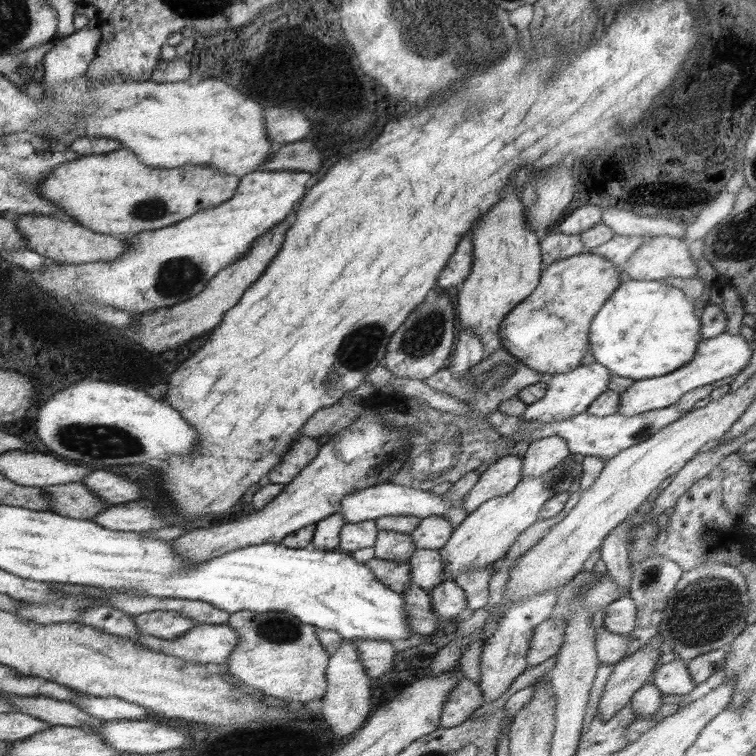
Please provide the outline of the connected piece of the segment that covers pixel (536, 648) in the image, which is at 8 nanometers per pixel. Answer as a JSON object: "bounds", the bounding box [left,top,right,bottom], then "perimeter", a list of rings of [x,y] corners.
{"bounds":[526,618,565,667],"perimeter":[[[548,618],[537,624],[526,660],[530,667],[542,664],[544,660],[556,655],[561,648],[564,637],[565,622]]]}

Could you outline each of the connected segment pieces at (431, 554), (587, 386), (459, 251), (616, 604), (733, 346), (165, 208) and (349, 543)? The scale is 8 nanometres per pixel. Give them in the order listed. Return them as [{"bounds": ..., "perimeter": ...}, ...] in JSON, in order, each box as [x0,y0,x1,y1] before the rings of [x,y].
[{"bounds":[407,549,445,592],"perimeter":[[[417,549],[407,563],[415,586],[431,592],[443,582],[445,563],[439,550]]]},{"bounds":[522,362,613,423],"perimeter":[[[592,362],[590,365],[578,366],[567,373],[544,376],[544,383],[547,384],[546,394],[527,406],[523,411],[522,421],[538,421],[538,423],[551,423],[566,420],[588,410],[592,404],[605,390],[613,378],[611,370],[599,362]]]},{"bounds":[438,235,472,292],"perimeter":[[[465,235],[459,243],[454,256],[448,261],[446,268],[439,274],[438,291],[447,292],[449,288],[459,287],[468,278],[472,270],[472,237]]]},{"bounds":[603,597,637,636],"perimeter":[[[630,597],[613,601],[606,607],[605,613],[603,627],[613,634],[629,636],[637,626],[637,607]]]},{"bounds":[616,333,754,416],"perimeter":[[[722,333],[714,338],[704,339],[696,350],[695,357],[687,365],[680,366],[672,374],[659,378],[650,378],[644,381],[634,381],[628,386],[626,392],[620,393],[620,404],[616,413],[624,416],[634,416],[648,411],[662,410],[672,406],[676,401],[683,400],[683,397],[691,390],[703,386],[714,385],[715,382],[724,378],[735,377],[749,364],[754,354],[752,344],[740,335],[740,333]]]},{"bounds":[39,148,239,239],"perimeter":[[[121,148],[109,154],[82,156],[73,162],[56,166],[40,184],[39,192],[48,201],[62,207],[65,216],[69,216],[75,223],[97,234],[126,239],[147,231],[178,225],[196,213],[223,205],[235,196],[239,184],[239,175],[226,174],[224,170],[216,170],[216,166],[188,164],[172,169],[156,168],[142,163],[134,152]]]},{"bounds":[337,520,379,554],"perimeter":[[[366,520],[357,523],[345,522],[344,526],[342,526],[342,530],[340,530],[337,550],[351,554],[355,550],[370,548],[370,546],[375,545],[378,536],[379,527],[374,521]]]}]

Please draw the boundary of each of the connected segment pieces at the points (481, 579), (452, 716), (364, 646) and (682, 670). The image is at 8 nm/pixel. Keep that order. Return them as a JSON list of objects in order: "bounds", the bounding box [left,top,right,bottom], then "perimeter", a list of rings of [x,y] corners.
[{"bounds":[454,561,501,613],"perimeter":[[[496,561],[494,565],[486,566],[483,570],[474,570],[464,574],[458,574],[454,578],[457,586],[464,590],[468,604],[468,613],[474,612],[488,605],[489,582],[493,573],[499,570],[501,561]]]},{"bounds":[442,676,485,728],"perimeter":[[[463,676],[448,694],[448,701],[442,710],[442,728],[454,728],[463,724],[466,720],[481,708],[485,703],[484,695],[479,684],[468,677]]]},{"bounds":[352,640,397,678],"perimeter":[[[386,640],[352,641],[357,647],[360,661],[370,678],[382,678],[392,670],[392,662],[397,652],[393,644]]]},{"bounds":[651,658,697,695],"perimeter":[[[676,658],[667,664],[662,664],[658,670],[651,674],[652,684],[658,687],[663,695],[690,694],[697,684],[692,681],[688,673],[687,661]]]}]

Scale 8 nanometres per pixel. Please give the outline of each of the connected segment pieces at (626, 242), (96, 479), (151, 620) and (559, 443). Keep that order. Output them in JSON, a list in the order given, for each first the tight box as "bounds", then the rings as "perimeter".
[{"bounds":[584,235,698,282],"perimeter":[[[615,235],[606,244],[592,250],[584,250],[586,253],[599,254],[607,258],[621,269],[623,276],[630,279],[644,279],[648,282],[664,281],[664,278],[695,278],[698,274],[698,266],[692,259],[689,244],[684,240],[660,236],[644,238],[642,236],[618,236]]]},{"bounds":[80,470,144,505],"perimeter":[[[96,470],[92,472],[92,476],[88,476],[84,482],[80,483],[84,483],[94,495],[98,495],[100,499],[112,505],[138,500],[144,494],[142,484],[138,480],[118,472]]]},{"bounds":[134,611,197,641],"perimeter":[[[166,611],[144,612],[144,614],[134,616],[134,621],[141,635],[170,641],[181,638],[193,626],[197,626],[186,616]]]},{"bounds":[521,436,569,476],"perimeter":[[[550,436],[534,440],[524,446],[524,451],[521,453],[522,461],[524,461],[522,476],[538,476],[548,472],[569,454],[568,443],[563,438]]]}]

